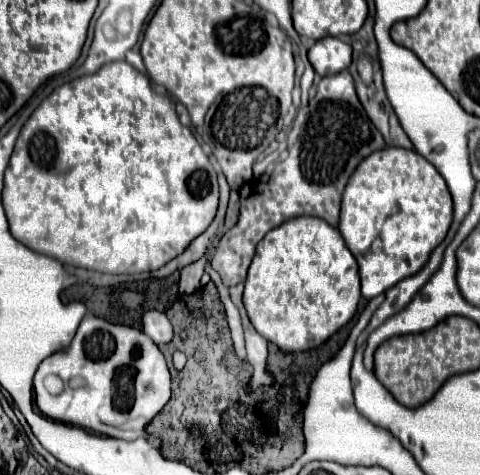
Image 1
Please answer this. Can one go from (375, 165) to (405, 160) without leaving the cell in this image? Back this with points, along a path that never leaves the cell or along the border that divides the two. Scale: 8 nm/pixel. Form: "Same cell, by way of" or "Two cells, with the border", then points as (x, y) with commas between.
Same cell, by way of (381, 164), (393, 153)

